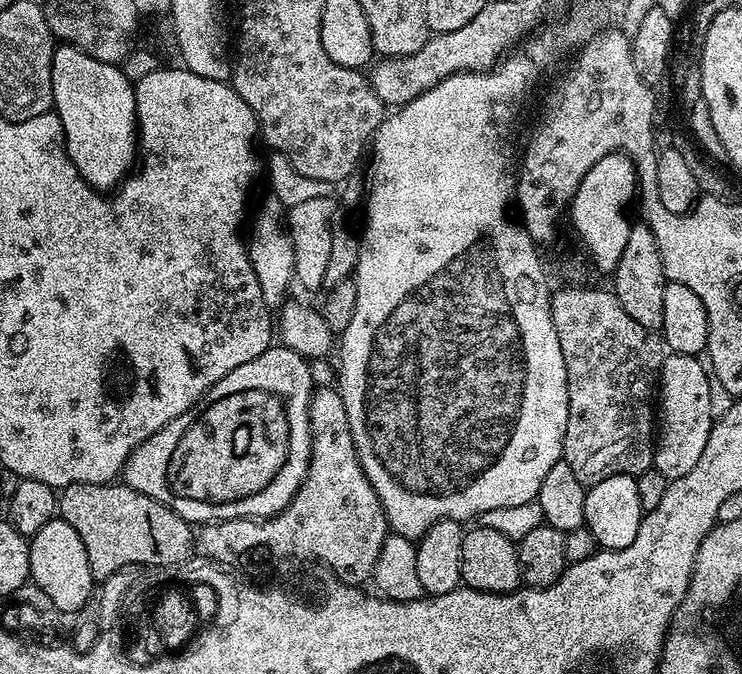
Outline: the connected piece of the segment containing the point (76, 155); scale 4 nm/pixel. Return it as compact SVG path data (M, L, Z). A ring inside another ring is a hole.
M61 43L52 50L52 107L62 122L70 162L81 178L97 190L115 189L133 171L138 156L133 82L120 66L103 64L72 44Z

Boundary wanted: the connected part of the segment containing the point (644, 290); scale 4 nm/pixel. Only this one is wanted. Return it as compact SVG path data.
M633 223L630 238L626 238L626 250L622 250L622 258L618 258L611 280L611 291L616 293L618 302L622 302L622 310L626 310L626 314L630 314L638 326L659 330L662 326L662 310L665 309L666 286L670 281L664 274L658 242L654 242L654 234L647 224Z

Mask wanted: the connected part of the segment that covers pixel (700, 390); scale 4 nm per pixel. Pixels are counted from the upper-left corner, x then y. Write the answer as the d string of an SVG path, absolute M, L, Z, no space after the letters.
M673 351L665 355L664 365L658 373L658 435L654 440L654 466L670 482L682 478L682 474L690 474L690 469L702 458L702 450L706 450L706 438L710 438L710 430L714 417L710 410L710 372L697 357L678 354Z

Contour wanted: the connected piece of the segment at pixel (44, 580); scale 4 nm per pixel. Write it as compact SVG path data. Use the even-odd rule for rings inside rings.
M59 518L46 522L38 534L31 536L28 549L31 583L42 589L51 604L63 612L75 613L86 606L94 591L94 577L86 558L86 546L82 546L78 530L70 522Z

